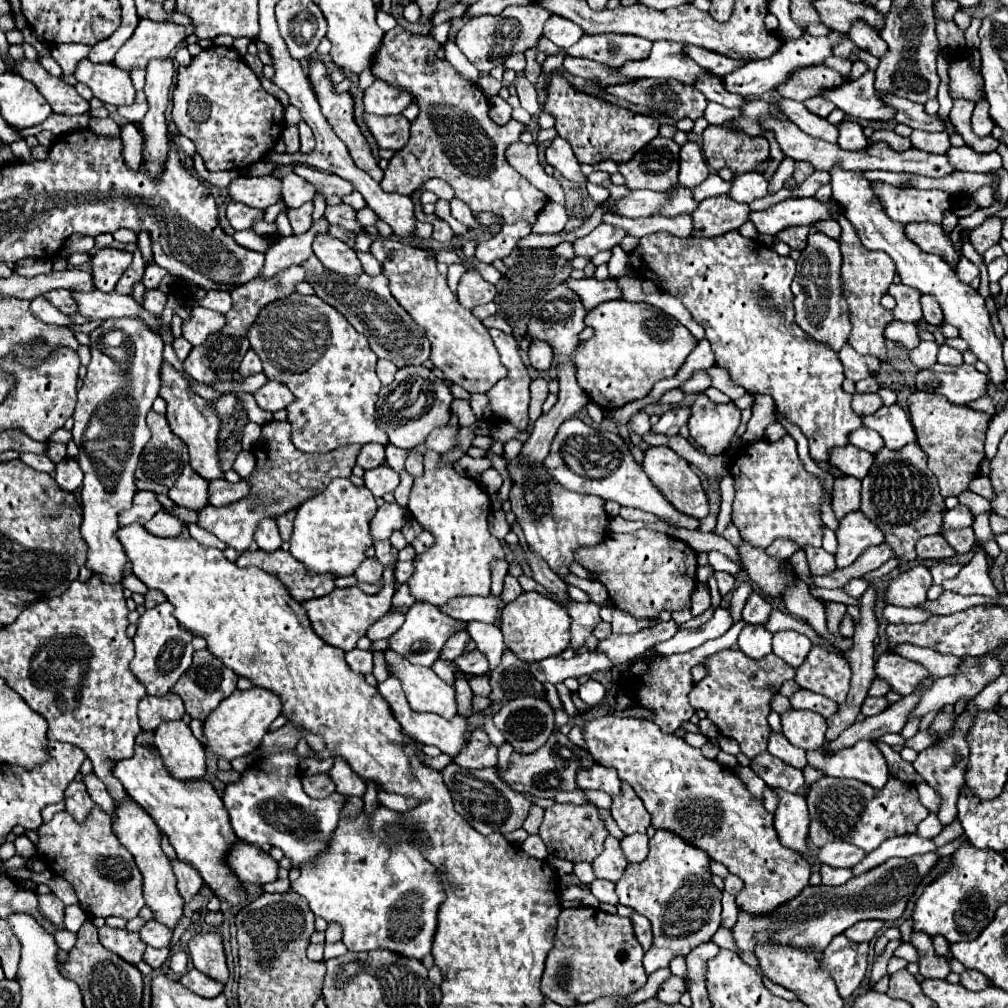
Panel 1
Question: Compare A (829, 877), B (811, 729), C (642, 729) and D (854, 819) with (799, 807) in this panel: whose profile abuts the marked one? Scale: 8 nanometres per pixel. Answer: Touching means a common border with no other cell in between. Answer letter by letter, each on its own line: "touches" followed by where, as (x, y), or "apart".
A: apart
B: apart
C: touches (780, 839)
D: touches (809, 818)

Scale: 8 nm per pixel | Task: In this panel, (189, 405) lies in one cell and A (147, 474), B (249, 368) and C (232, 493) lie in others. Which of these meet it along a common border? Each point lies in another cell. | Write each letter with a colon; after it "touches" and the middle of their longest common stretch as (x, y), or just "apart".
A: touches (178, 438)
B: apart
C: touches (216, 479)

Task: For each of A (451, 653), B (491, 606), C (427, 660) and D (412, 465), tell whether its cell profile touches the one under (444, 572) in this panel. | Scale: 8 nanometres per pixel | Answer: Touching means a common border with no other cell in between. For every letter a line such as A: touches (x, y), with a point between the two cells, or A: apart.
A: apart
B: touches (465, 596)
C: touches (428, 602)
D: touches (423, 468)

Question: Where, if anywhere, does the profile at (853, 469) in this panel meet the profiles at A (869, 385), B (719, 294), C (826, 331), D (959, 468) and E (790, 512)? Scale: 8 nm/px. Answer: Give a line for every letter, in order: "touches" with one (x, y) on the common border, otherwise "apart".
A: apart
B: touches (831, 459)
C: apart
D: apart
E: apart

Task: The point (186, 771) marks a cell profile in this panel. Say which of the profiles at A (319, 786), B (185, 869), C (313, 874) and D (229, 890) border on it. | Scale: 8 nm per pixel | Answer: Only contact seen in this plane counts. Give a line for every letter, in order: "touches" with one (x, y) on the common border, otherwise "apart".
A: apart
B: apart
C: apart
D: touches (170, 771)

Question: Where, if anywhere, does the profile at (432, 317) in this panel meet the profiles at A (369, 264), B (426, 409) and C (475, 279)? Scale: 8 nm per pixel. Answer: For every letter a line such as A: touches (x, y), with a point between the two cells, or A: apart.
A: touches (377, 261)
B: touches (441, 376)
C: touches (460, 303)

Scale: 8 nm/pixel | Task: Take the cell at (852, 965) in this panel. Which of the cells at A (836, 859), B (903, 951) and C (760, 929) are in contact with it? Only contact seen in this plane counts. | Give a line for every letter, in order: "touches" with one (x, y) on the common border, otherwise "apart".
A: apart
B: apart
C: touches (831, 940)

